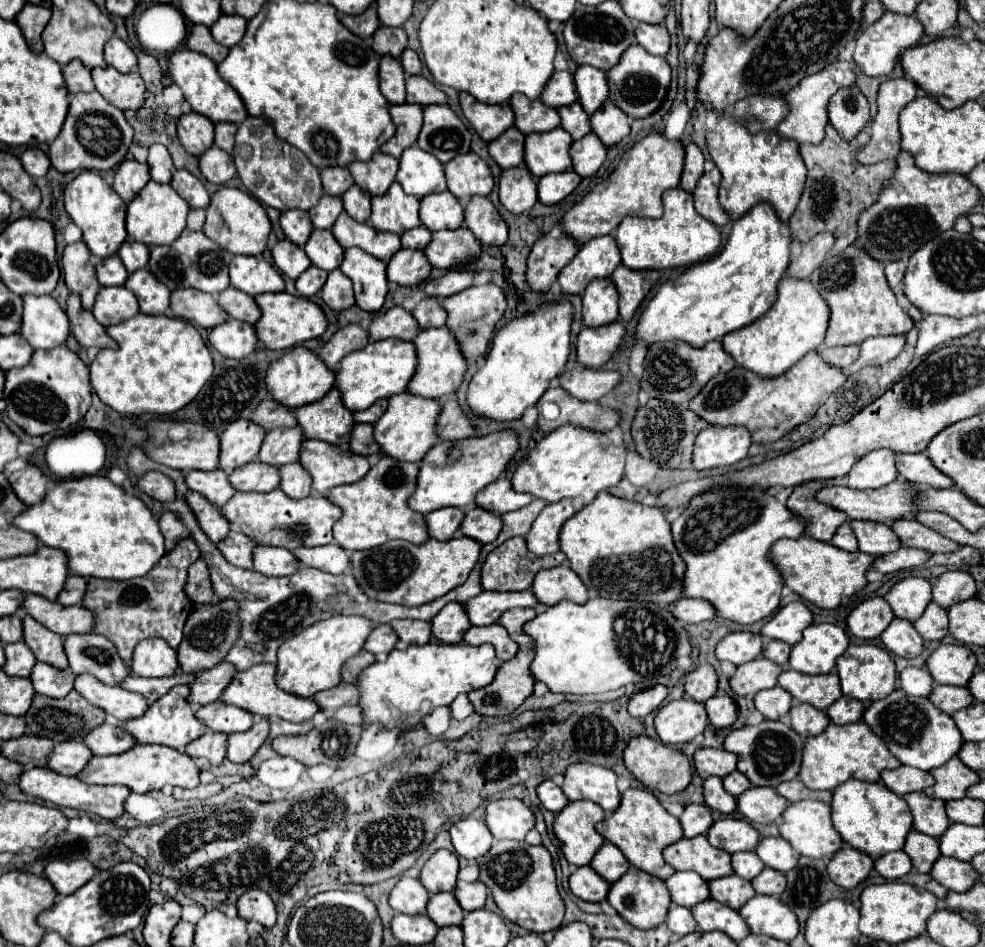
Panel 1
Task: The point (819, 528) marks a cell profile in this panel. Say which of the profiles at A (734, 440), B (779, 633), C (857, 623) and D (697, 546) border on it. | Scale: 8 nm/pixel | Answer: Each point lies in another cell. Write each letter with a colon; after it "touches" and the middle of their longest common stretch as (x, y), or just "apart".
A: apart
B: apart
C: apart
D: touches (798, 515)

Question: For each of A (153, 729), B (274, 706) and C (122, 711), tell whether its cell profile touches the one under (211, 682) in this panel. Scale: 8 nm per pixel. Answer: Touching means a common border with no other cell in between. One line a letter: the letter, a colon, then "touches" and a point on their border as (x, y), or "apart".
A: touches (188, 697)
B: touches (228, 684)
C: apart

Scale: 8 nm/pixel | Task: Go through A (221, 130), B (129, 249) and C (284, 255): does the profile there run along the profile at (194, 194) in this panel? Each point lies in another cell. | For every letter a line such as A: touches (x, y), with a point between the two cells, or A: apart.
A: apart
B: apart
C: apart

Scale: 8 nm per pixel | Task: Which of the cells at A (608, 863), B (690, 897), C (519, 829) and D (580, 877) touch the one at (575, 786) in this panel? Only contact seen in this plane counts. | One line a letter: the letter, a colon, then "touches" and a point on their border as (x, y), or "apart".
A: apart
B: apart
C: apart
D: apart

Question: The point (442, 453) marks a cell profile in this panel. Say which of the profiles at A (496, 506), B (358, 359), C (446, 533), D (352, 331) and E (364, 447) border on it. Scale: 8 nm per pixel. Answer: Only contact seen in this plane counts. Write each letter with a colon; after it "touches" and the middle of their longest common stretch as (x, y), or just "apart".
A: touches (484, 488)
B: apart
C: touches (445, 506)
D: apart
E: apart

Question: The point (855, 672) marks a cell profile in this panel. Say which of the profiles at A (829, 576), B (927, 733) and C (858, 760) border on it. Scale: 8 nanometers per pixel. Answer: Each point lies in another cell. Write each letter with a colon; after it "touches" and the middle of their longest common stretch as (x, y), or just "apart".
A: apart
B: touches (884, 697)
C: apart

